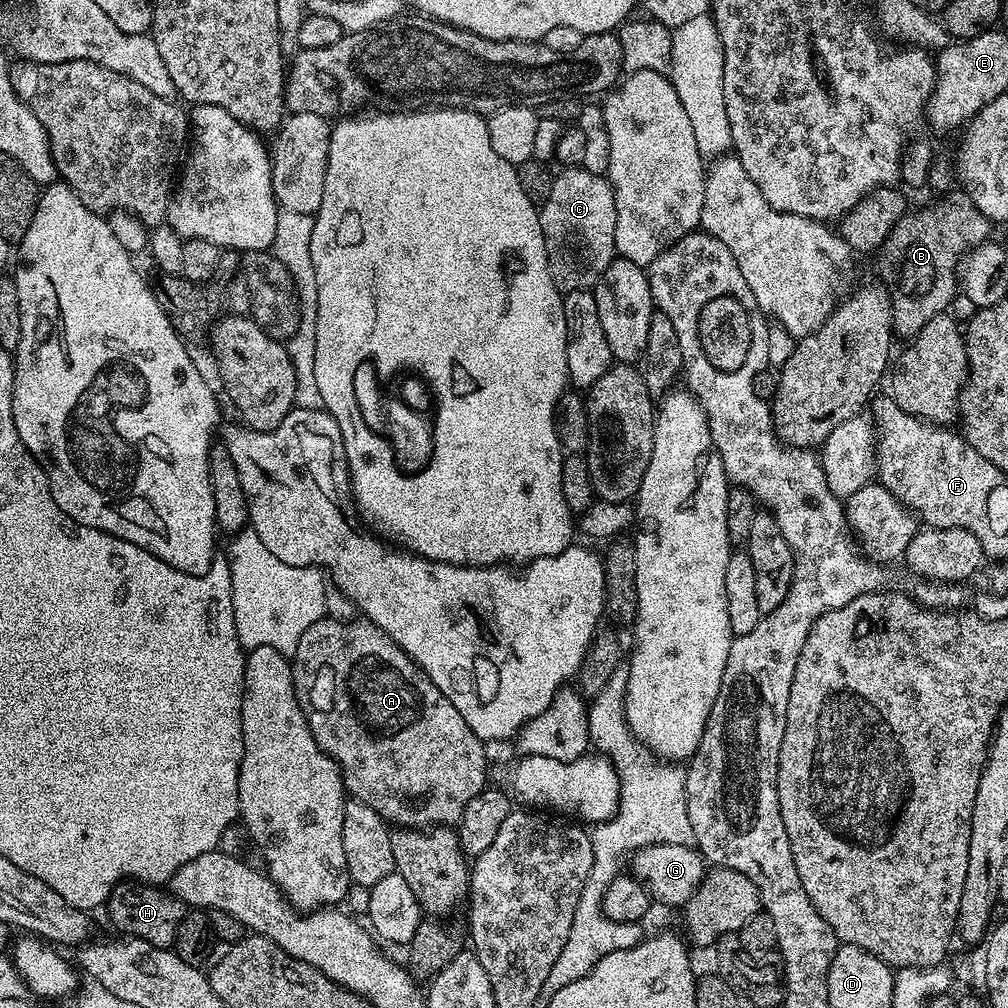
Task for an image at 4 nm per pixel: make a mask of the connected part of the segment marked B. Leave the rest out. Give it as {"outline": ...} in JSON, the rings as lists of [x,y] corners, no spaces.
{"outline":[[[949,190],[939,197],[937,204],[921,212],[909,211],[890,230],[880,248],[886,248],[886,260],[896,266],[896,291],[892,294],[892,330],[897,337],[911,338],[930,322],[930,318],[947,313],[952,299],[958,296],[958,269],[968,252],[983,244],[993,234],[993,221],[988,220],[968,201],[960,190]]]}

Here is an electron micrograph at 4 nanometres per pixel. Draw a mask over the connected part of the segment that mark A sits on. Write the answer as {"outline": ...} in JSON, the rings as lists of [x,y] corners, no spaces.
{"outline":[[[321,618],[317,624],[306,630],[306,634],[302,634],[296,651],[290,657],[290,663],[294,678],[294,690],[300,703],[300,709],[304,711],[304,717],[318,742],[318,746],[340,768],[345,793],[351,799],[361,800],[366,806],[370,806],[370,810],[377,812],[392,826],[427,830],[433,826],[455,825],[466,810],[470,798],[483,792],[489,783],[488,760],[484,757],[485,741],[476,737],[474,730],[470,730],[466,718],[462,718],[462,714],[458,714],[458,710],[444,697],[442,690],[438,690],[438,686],[434,686],[434,682],[430,682],[426,673],[380,627],[371,624],[366,619],[361,619],[360,624],[339,624],[336,620],[328,619]]]}

